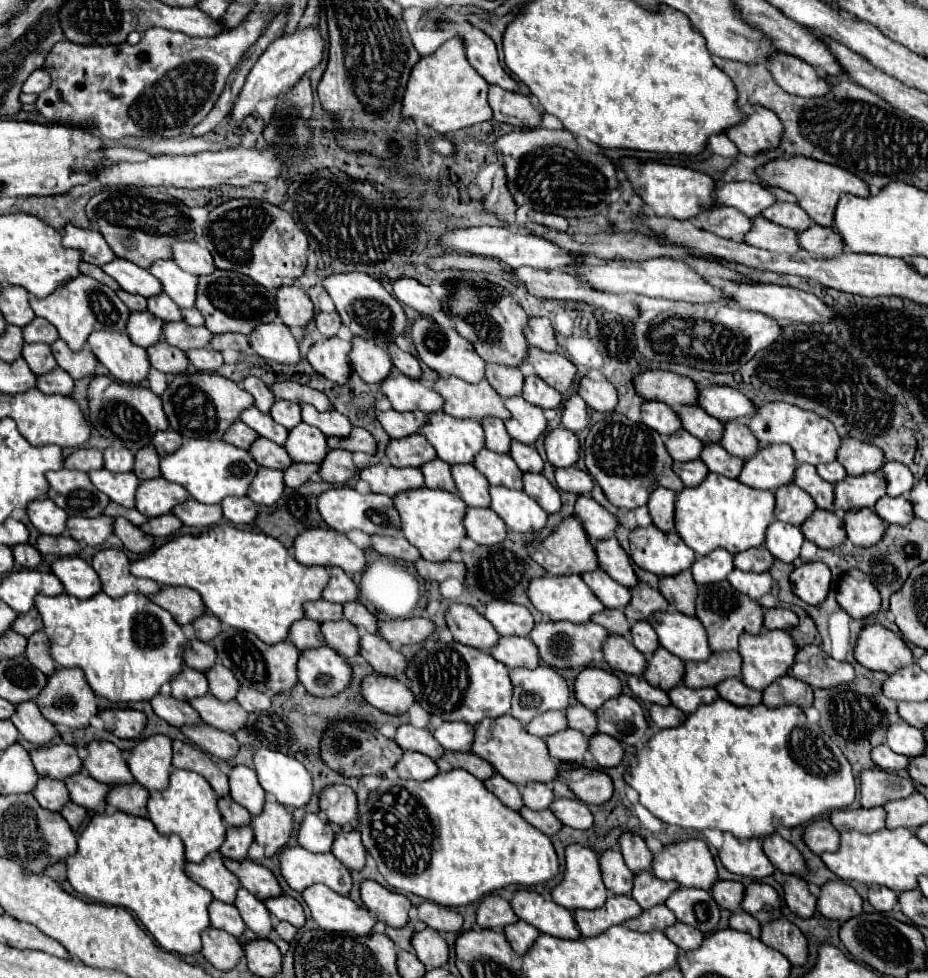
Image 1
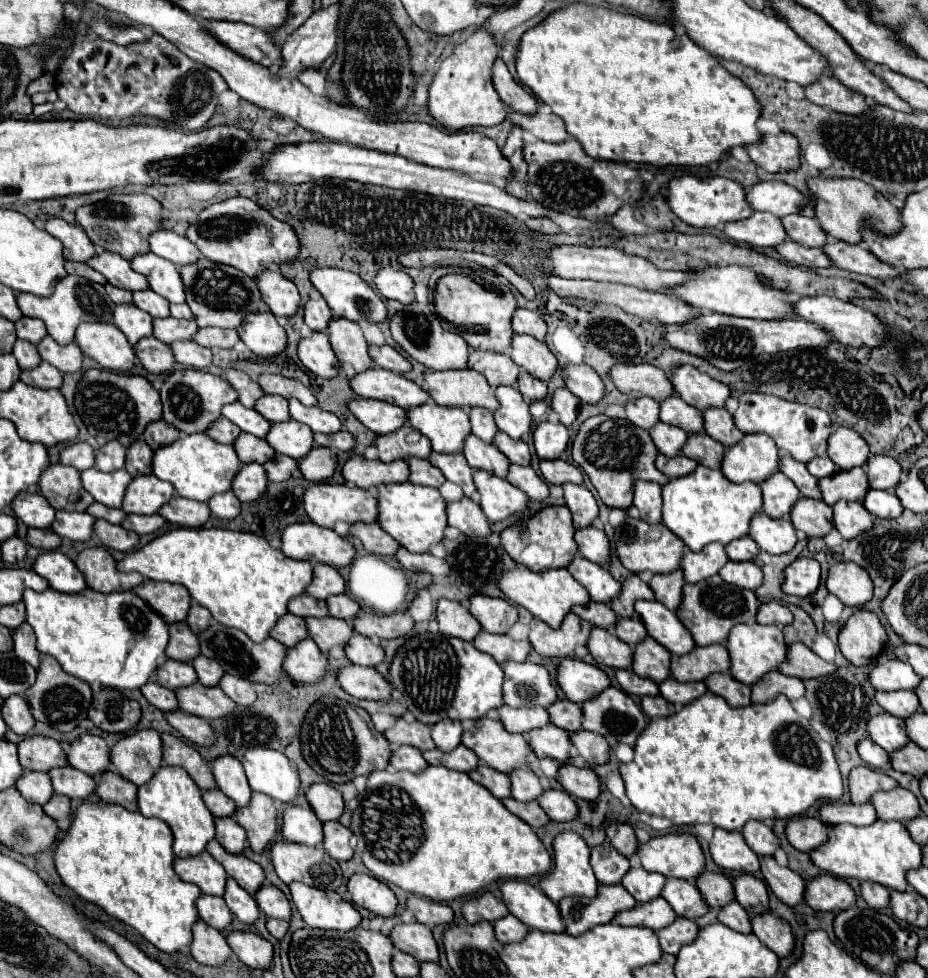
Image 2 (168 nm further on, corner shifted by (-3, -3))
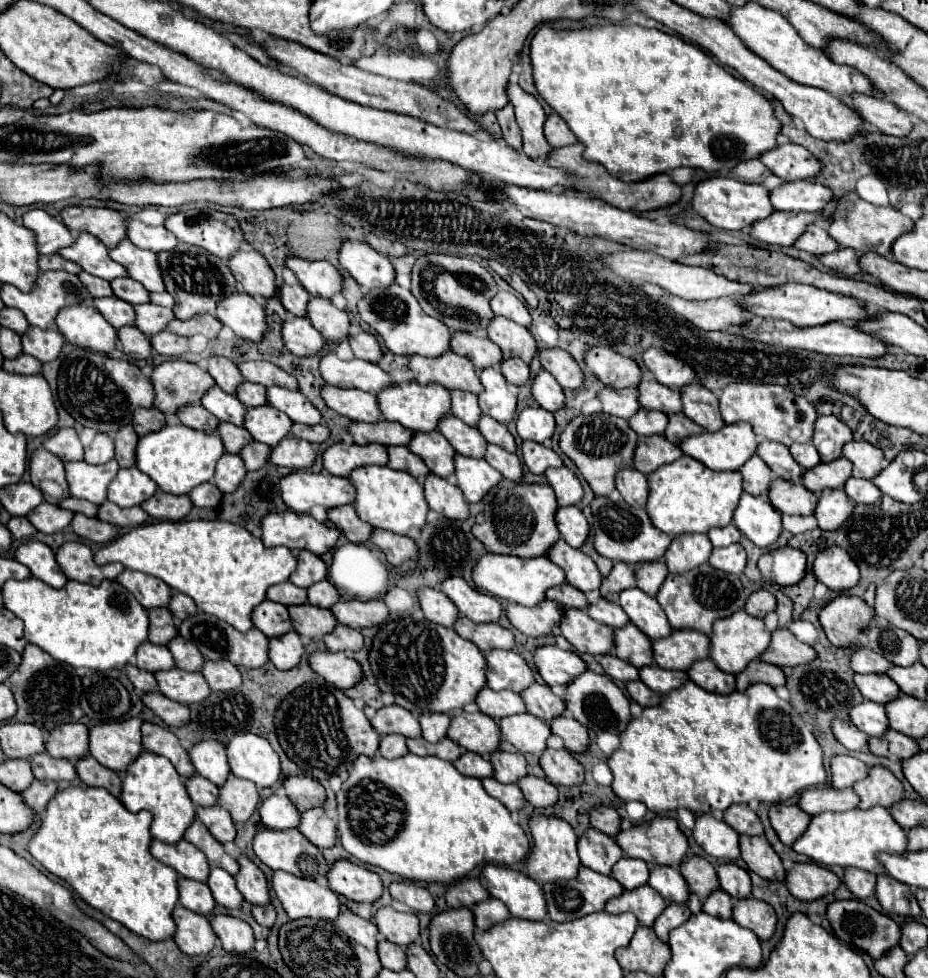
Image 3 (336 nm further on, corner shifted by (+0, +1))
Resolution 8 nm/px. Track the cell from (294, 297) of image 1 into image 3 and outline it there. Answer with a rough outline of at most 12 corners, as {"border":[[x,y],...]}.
{"border":[[243,249],[229,269],[245,293],[277,297],[275,273],[261,253]]}

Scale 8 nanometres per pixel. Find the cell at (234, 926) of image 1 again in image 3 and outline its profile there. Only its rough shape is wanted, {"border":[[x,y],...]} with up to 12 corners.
{"border":[[179,879],[179,903],[209,917],[217,905],[205,883]]}

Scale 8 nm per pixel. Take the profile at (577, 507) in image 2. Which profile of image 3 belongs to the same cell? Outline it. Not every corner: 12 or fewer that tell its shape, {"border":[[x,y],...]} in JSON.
{"border":[[549,469],[545,477],[561,507],[583,501],[581,481],[571,469]]}

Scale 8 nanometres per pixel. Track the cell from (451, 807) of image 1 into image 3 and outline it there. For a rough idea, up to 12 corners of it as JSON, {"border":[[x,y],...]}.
{"border":[[357,757],[345,851],[413,883],[515,865],[531,845],[439,757]]}

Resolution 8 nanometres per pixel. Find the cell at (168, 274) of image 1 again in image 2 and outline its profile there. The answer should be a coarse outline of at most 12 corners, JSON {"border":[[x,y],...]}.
{"border":[[154,253],[130,261],[152,291],[184,303],[178,267]]}

